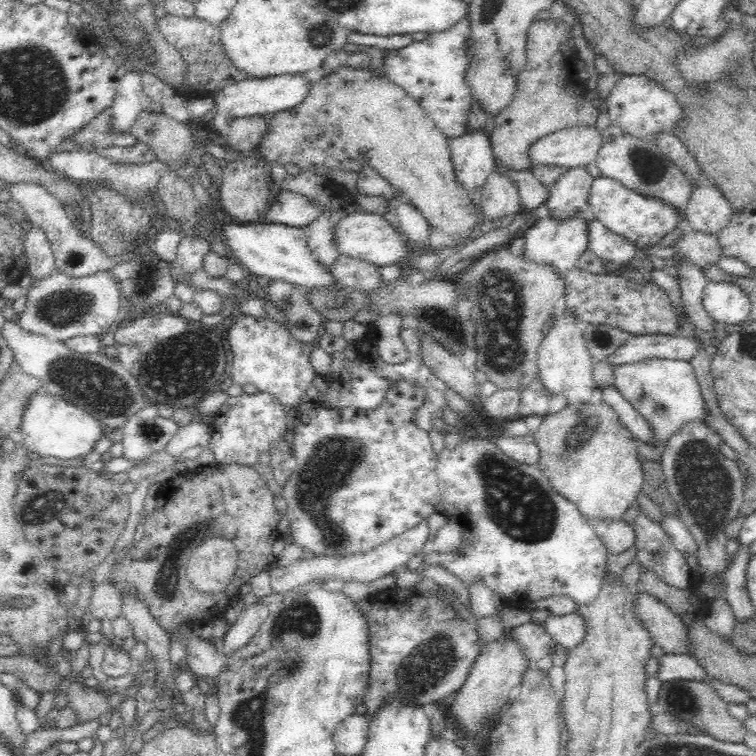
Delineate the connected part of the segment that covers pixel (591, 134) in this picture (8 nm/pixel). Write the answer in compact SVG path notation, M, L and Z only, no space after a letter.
M570 127L539 138L528 148L533 166L585 167L596 161L603 141L596 127Z

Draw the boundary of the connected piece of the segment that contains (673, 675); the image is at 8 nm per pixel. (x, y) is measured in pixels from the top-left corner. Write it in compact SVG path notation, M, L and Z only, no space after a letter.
M666 654L659 659L654 676L662 683L670 681L704 681L708 674L692 655Z

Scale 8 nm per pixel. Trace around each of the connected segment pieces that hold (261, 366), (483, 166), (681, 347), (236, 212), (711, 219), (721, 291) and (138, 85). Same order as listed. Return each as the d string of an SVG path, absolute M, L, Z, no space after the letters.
M238 316L229 328L228 340L232 351L232 368L225 376L232 384L242 387L253 384L258 391L274 395L291 419L304 404L306 390L317 372L310 365L313 343L296 340L287 327L272 319L263 320L252 316Z
M467 130L461 137L449 139L454 175L470 197L494 172L495 156L490 142L480 130Z
M651 334L631 336L614 354L607 356L611 366L637 363L646 359L688 360L698 352L698 343L690 337Z
M257 151L238 155L237 159L224 166L220 180L219 208L238 222L260 222L268 211L269 190L269 167L258 155Z
M708 182L692 191L685 210L691 230L717 235L728 226L734 210L720 192L716 185Z
M707 281L702 304L714 322L740 325L752 312L749 296L736 283Z
M129 68L119 82L110 106L110 127L114 133L130 133L138 115L145 108L145 92L137 70Z

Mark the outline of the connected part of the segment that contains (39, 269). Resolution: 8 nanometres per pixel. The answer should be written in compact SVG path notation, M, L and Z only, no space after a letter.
M32 225L23 236L27 273L33 280L38 280L54 271L55 256L47 234L41 226Z

